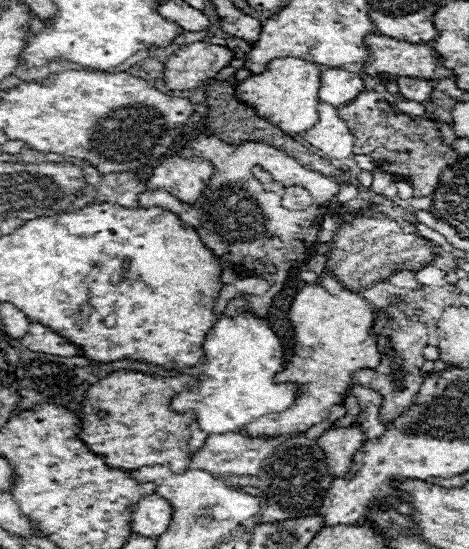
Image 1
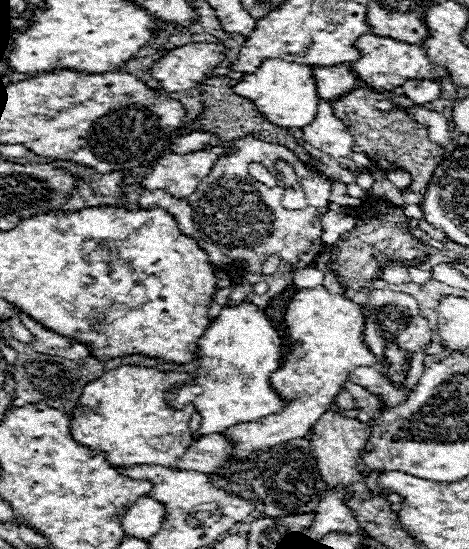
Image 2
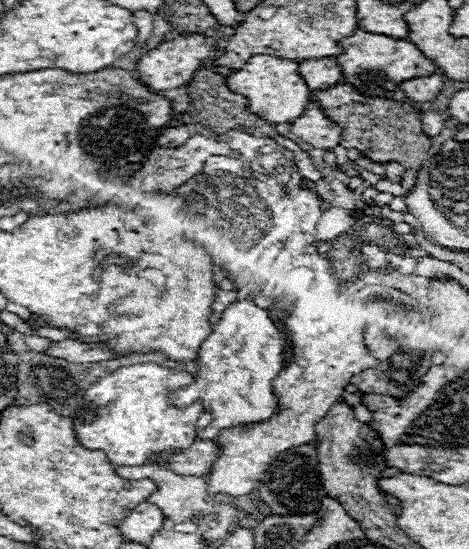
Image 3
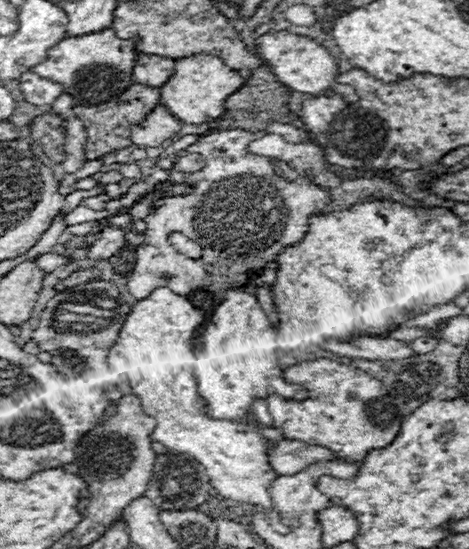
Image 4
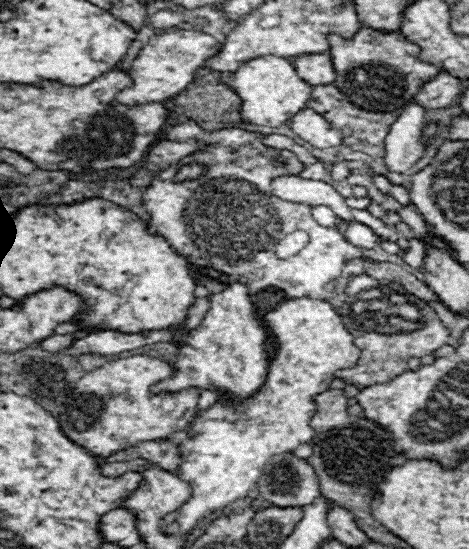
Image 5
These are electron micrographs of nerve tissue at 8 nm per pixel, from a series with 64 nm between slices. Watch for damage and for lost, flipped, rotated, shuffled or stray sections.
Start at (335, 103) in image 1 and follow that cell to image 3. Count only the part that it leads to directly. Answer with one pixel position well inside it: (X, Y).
(320, 73)

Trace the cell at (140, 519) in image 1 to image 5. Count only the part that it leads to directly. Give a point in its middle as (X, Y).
(118, 528)

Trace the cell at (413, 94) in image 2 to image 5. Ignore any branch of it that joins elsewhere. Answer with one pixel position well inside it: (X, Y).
(442, 91)

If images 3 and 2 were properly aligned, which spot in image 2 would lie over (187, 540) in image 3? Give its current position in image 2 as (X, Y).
(180, 537)

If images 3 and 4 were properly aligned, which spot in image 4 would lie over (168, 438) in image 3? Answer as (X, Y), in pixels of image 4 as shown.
(302, 437)

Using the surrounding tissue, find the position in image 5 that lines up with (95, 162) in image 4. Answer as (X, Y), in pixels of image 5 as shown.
(378, 164)

